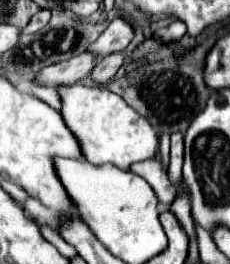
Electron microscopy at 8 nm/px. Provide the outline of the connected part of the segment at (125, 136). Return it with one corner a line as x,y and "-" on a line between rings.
56,86
56,92
62,100
62,118
70,132
78,138
82,148
82,156
92,164
114,164
122,170
128,170
130,164
154,158
158,154
158,134
150,126
150,122
134,108
130,108
118,94
110,92
108,88
98,86

